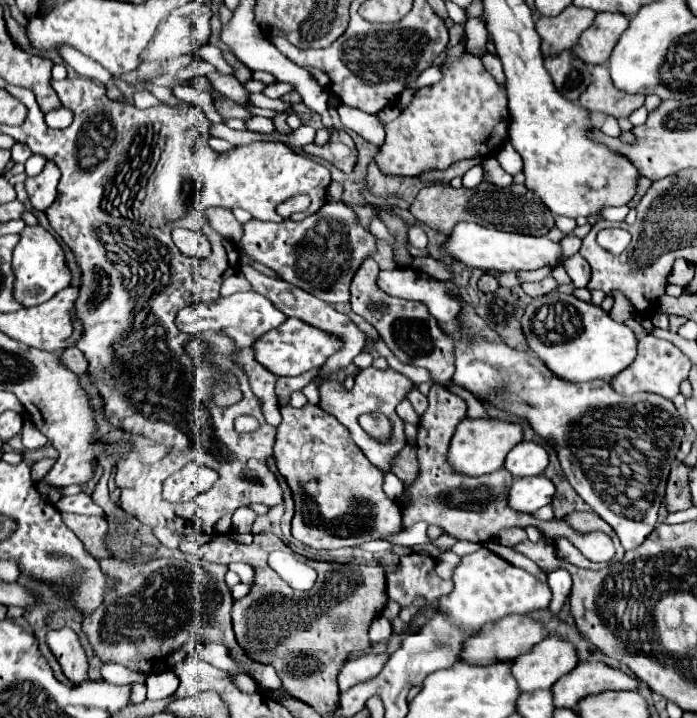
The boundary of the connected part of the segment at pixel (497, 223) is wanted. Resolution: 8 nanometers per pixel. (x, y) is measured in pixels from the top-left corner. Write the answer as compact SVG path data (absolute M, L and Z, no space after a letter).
M482 183L482 197L474 195L476 189L454 189L450 185L440 185L432 189L432 201L428 201L428 187L424 187L410 205L410 213L430 229L436 229L444 235L448 235L460 221L474 221L486 227L498 227L500 231L514 231L524 235L546 235L554 227L554 217L548 207L524 185L512 183L510 187L500 189L492 183Z

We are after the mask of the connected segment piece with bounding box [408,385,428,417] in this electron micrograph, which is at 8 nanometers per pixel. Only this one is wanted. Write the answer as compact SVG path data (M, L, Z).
M414 385L414 387L412 387L412 391L408 393L408 401L412 403L414 411L422 417L422 415L424 415L424 411L426 411L426 407L428 407L428 401L426 401L426 395L422 395L422 393L418 391L418 387L416 387L416 385Z

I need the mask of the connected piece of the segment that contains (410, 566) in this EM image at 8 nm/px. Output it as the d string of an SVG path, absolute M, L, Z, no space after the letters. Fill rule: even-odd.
M410 553L400 557L398 571L386 575L387 595L400 607L412 605L422 597L428 605L450 593L452 581L442 581L434 571L434 561L428 555Z

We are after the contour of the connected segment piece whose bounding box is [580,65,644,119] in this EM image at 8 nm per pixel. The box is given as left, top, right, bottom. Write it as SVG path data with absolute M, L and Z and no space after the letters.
M596 65L592 71L592 83L580 95L580 105L588 111L600 111L614 115L616 119L630 115L644 105L644 95L628 95L612 85L606 65Z

